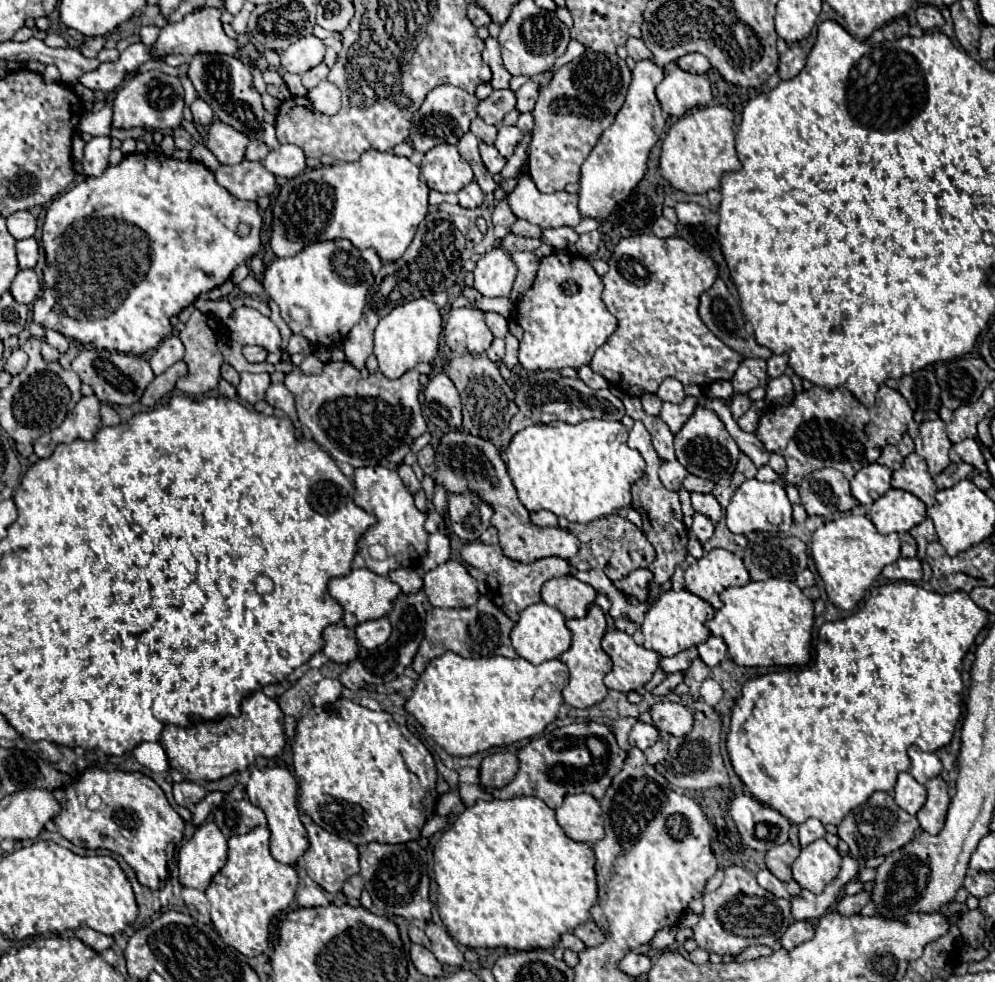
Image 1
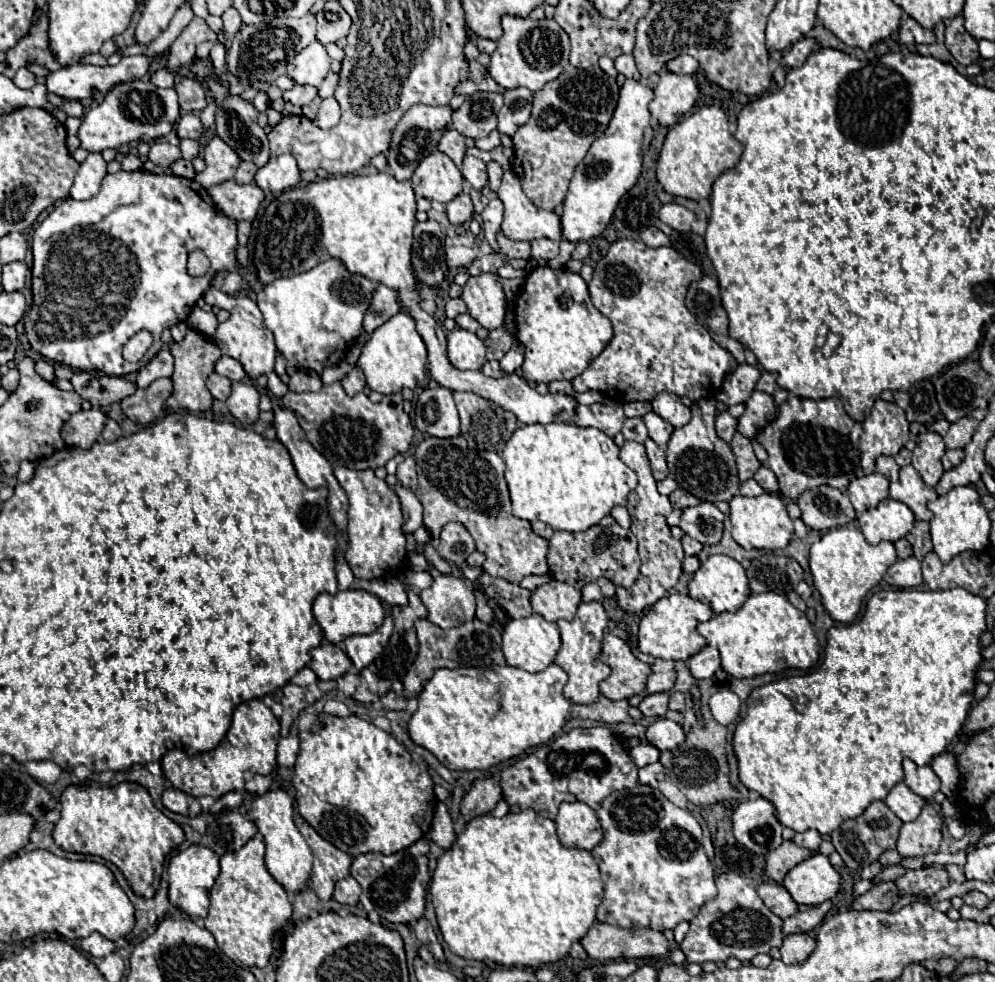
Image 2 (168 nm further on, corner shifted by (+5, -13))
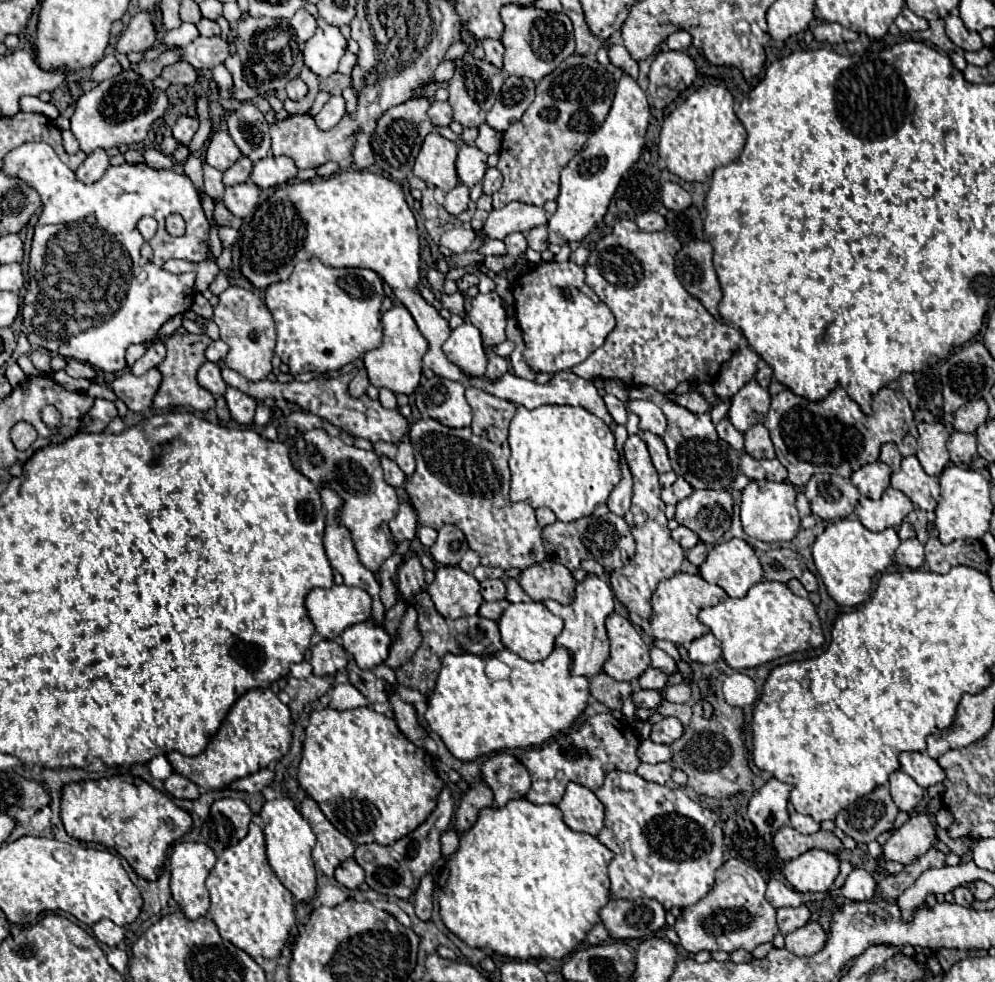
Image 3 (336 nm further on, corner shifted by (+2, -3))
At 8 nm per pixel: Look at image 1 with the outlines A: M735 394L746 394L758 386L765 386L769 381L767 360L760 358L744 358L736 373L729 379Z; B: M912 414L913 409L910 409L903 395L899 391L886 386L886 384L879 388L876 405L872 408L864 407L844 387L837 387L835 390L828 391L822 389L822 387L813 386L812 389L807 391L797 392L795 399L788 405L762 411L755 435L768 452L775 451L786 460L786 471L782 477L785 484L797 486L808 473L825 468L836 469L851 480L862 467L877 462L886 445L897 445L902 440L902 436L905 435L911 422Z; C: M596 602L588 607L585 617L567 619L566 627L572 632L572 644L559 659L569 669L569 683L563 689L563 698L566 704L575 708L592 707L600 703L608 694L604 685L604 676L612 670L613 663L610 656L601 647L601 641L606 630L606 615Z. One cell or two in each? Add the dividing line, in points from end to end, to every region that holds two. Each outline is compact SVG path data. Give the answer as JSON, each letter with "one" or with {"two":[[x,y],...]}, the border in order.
{"A":"one","B":"one","C":"one"}

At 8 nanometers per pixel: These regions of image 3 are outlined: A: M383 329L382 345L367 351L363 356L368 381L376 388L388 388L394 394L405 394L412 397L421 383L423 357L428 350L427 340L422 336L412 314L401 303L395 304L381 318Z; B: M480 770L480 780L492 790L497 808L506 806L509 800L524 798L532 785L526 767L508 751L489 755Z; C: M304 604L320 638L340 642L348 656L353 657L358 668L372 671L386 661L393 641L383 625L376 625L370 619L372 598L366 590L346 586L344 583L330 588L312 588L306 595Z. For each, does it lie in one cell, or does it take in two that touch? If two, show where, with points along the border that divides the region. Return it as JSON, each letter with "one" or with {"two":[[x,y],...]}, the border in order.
{"A":"one","B":"one","C":{"two":[[369,620],[350,625],[340,635],[340,641]]}}

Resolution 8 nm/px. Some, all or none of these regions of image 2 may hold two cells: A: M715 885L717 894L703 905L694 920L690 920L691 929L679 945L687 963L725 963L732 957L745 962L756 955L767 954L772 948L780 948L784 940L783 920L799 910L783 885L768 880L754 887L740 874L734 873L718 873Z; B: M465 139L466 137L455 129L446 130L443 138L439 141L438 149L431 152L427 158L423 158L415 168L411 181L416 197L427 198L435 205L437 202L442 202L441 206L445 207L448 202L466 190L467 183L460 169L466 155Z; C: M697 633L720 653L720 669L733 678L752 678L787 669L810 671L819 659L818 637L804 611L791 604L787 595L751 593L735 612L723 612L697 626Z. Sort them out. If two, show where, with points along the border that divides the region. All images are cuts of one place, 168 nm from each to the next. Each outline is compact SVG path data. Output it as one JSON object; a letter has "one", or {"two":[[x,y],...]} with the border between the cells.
{"A":{"two":[[756,887],[755,891],[760,899],[776,915],[783,919]]},"B":{"two":[[438,148],[448,157],[459,168]]},"C":"one"}

